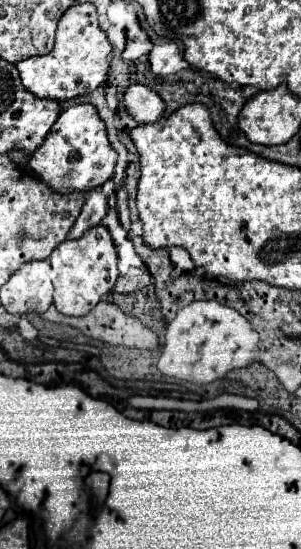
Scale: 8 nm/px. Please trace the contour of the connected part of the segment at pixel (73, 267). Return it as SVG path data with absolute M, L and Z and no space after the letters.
M95 226L89 234L83 234L77 240L61 242L47 262L53 268L53 302L61 314L83 316L87 314L103 296L113 292L117 282L117 250L111 240L111 234L105 226Z

